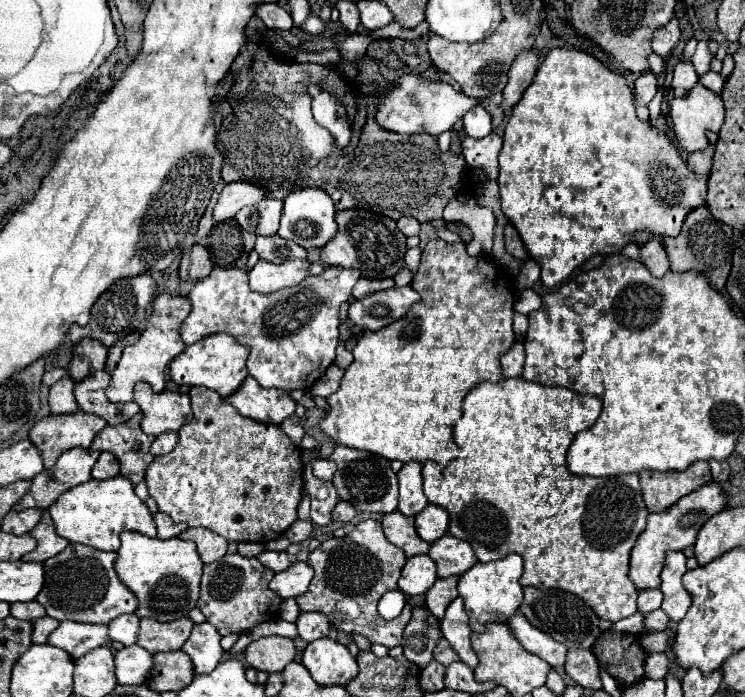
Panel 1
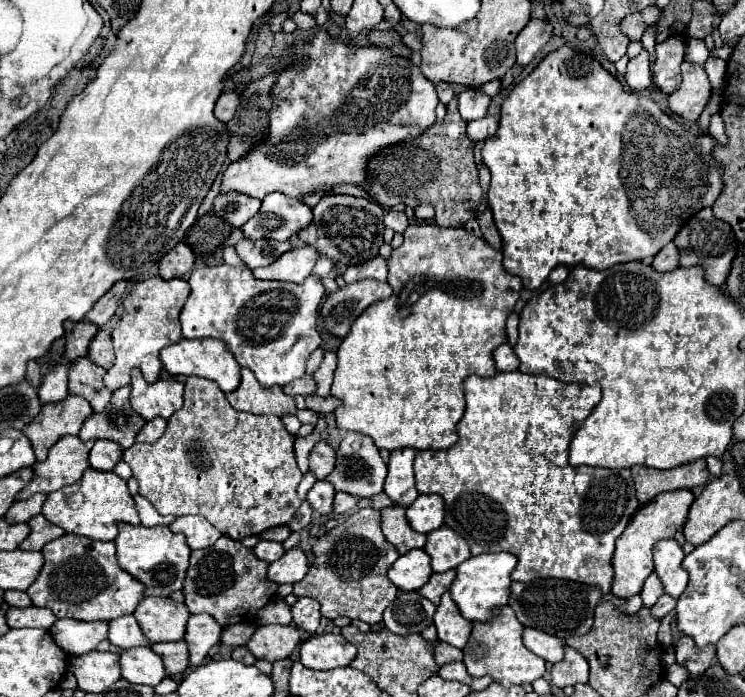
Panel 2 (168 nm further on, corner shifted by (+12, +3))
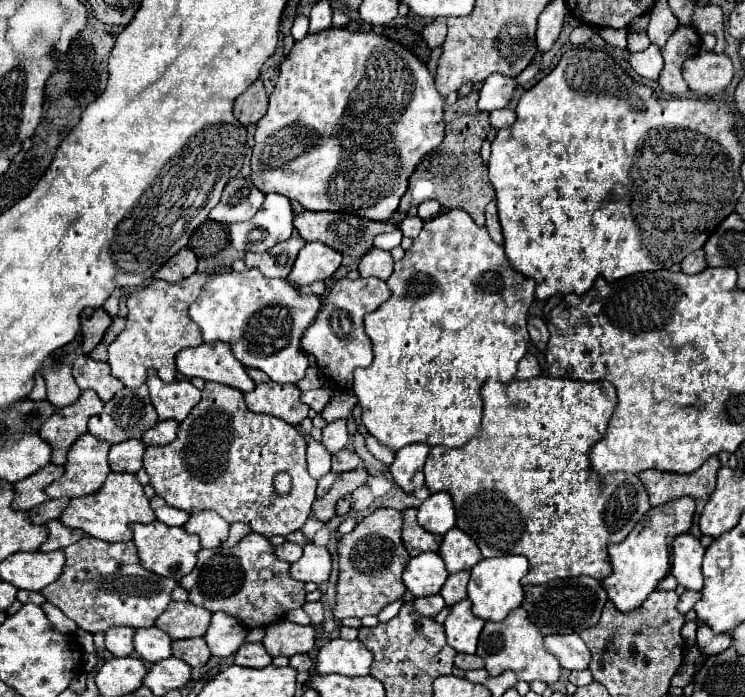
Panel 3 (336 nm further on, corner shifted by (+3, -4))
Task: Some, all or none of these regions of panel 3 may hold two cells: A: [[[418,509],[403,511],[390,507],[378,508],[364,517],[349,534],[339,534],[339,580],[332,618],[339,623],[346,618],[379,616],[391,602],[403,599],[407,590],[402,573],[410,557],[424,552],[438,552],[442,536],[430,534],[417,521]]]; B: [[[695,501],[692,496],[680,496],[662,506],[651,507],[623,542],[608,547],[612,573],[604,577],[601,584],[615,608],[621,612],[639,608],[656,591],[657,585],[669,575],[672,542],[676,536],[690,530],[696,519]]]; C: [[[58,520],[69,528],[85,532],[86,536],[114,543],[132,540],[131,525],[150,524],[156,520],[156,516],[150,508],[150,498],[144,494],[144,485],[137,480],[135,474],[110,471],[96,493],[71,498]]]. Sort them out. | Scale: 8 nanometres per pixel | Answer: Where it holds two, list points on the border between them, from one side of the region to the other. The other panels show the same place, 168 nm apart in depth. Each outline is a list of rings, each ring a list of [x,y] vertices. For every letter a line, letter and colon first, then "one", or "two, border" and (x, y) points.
A: two, border (402, 511), (400, 538), (409, 557)
B: one
C: one

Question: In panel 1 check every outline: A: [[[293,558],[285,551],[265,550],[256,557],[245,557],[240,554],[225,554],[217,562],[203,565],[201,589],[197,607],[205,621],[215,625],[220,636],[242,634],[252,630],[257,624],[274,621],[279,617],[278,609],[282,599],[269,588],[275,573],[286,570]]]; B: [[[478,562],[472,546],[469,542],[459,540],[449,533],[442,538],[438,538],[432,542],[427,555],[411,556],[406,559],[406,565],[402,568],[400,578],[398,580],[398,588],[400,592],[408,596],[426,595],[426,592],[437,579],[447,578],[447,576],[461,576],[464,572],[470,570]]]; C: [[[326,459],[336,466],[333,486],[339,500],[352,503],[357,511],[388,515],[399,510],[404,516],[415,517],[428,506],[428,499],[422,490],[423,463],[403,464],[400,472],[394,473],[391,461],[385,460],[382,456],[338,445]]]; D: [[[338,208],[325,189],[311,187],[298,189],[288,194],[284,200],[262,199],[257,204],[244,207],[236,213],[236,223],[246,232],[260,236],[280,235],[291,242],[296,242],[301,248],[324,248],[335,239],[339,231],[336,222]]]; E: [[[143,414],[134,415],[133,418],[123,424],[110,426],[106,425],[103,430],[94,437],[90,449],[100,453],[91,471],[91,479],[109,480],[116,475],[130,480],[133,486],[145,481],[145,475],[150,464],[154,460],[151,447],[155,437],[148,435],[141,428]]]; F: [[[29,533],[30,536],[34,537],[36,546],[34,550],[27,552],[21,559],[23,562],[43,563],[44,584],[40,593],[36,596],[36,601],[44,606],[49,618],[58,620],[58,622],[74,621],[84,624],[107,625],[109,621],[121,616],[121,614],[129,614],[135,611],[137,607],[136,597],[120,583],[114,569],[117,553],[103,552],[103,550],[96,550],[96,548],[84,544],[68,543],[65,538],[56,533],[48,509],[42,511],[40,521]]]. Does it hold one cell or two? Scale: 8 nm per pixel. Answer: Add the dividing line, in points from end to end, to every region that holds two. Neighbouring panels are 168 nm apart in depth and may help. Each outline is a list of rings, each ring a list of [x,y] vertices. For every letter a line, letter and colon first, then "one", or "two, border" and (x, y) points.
A: two, border (254, 557), (265, 567), (275, 572)
B: two, border (426, 555), (435, 564), (438, 578)
C: two, border (397, 473), (398, 491), (397, 509)
D: two, border (283, 200), (280, 217), (277, 234)
E: two, border (100, 453), (108, 451), (115, 457), (119, 474)
F: two, border (69, 543), (56, 555), (42, 562)

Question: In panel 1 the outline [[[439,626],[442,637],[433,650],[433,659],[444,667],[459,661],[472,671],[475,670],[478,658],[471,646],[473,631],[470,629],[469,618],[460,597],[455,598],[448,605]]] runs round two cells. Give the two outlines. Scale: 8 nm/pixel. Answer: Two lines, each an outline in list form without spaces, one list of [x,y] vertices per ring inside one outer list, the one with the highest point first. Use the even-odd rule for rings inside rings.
[[[457,597],[446,608],[445,615],[439,624],[442,637],[450,644],[452,651],[456,652],[459,662],[475,670],[478,658],[471,646],[472,629],[469,618],[464,611],[463,601]]]
[[[440,637],[437,641],[433,650],[433,659],[444,667],[448,667],[452,662],[459,661],[459,657],[456,655],[456,652],[452,651],[452,647],[444,637]]]

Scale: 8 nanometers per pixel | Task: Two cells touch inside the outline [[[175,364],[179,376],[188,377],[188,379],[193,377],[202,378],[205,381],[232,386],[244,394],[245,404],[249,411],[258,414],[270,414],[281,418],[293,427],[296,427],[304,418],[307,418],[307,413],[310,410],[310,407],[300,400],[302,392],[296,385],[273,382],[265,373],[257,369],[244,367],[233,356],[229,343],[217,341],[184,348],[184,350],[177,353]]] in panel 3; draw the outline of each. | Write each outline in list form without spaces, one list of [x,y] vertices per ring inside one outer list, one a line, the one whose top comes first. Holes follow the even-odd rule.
[[[217,341],[184,348],[177,353],[175,364],[179,376],[188,379],[196,377],[232,386],[242,394],[255,388],[246,367],[233,356],[229,343]]]
[[[246,368],[247,375],[255,384],[253,391],[244,394],[246,407],[258,414],[270,414],[296,427],[310,407],[300,400],[301,391],[293,384],[273,382],[265,373]]]

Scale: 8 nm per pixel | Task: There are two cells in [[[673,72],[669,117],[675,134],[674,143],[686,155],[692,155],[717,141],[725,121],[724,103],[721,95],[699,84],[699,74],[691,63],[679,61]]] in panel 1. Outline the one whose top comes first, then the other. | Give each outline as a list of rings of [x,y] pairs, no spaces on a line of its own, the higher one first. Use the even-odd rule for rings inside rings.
[[[679,61],[673,72],[670,91],[672,97],[684,96],[699,84],[699,74],[691,63]]]
[[[696,84],[684,96],[672,97],[669,103],[669,117],[672,121],[674,143],[677,148],[681,148],[686,155],[692,155],[695,152],[704,151],[710,143],[717,141],[725,121],[725,108],[721,95],[708,90],[701,84]]]

